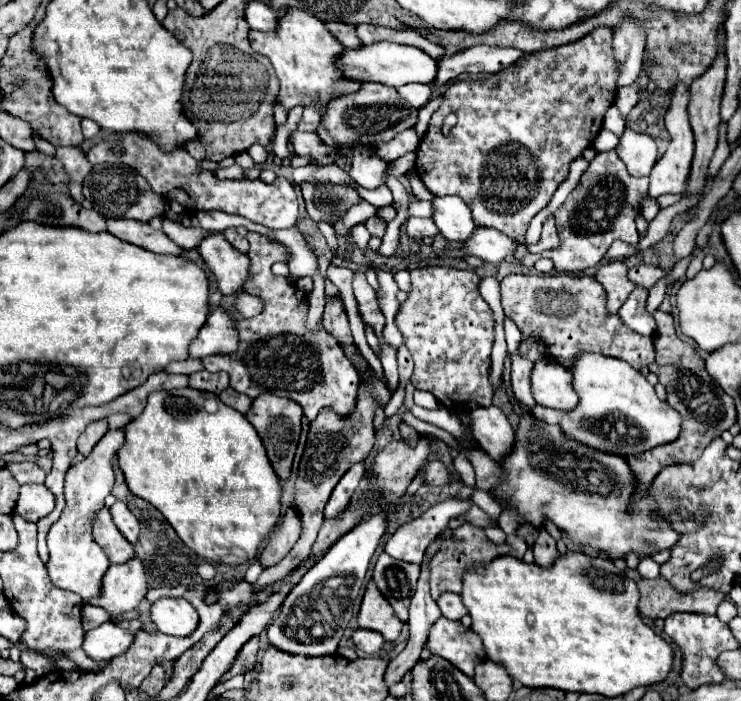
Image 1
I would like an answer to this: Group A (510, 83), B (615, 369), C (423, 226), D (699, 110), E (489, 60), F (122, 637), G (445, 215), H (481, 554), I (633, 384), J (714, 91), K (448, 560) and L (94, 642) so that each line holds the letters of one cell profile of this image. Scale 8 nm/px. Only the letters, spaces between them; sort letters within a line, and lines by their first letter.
A
B I
C
D J
E
F L
G
H K

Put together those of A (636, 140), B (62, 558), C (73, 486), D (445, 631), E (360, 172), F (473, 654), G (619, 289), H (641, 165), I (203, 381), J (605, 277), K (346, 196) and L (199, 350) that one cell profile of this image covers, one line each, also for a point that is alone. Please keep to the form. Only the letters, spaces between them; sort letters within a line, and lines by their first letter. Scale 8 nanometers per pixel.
A H
B C
D F
E
G J
I
K
L

